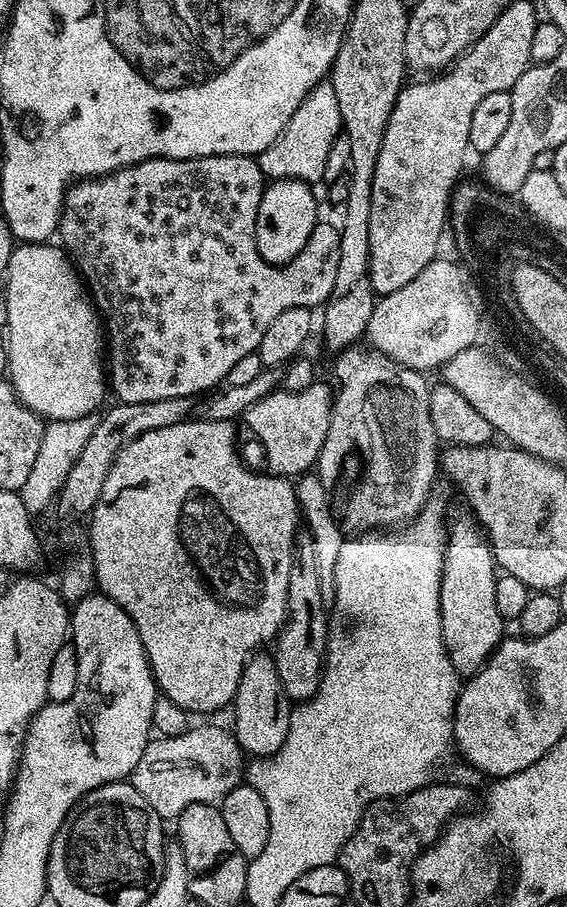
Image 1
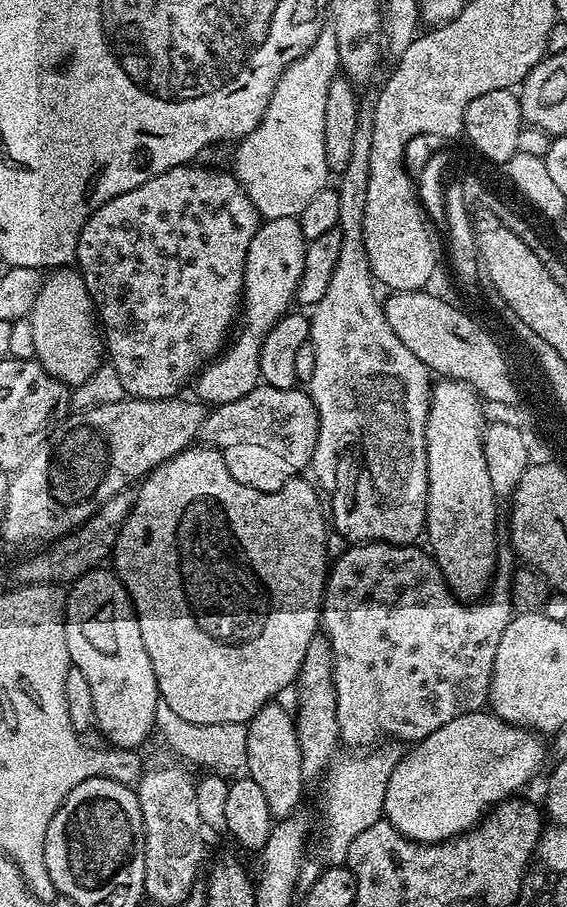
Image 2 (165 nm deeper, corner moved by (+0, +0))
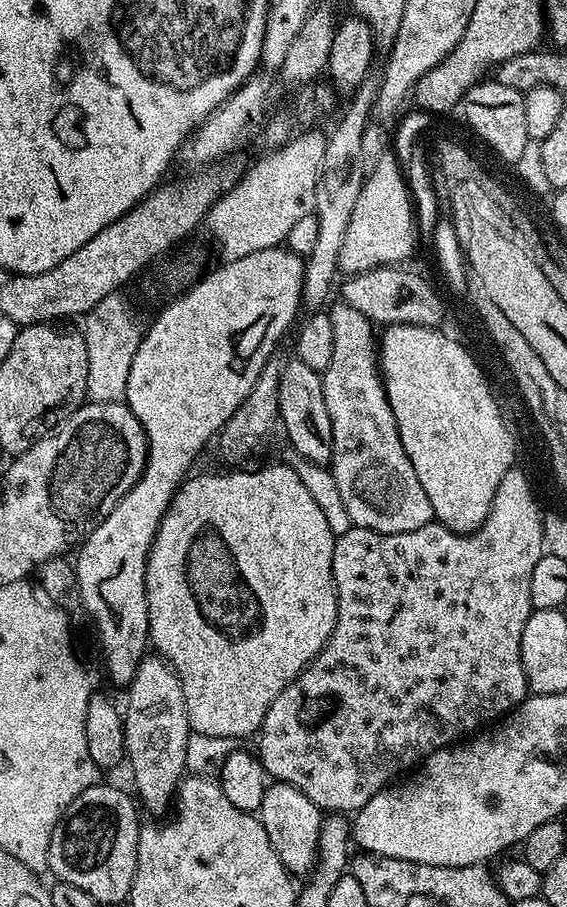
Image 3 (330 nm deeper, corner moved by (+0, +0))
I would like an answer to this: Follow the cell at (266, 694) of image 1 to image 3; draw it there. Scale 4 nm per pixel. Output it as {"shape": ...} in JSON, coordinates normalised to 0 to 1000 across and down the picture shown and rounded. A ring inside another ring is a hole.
{"shape":[[[480,862],[462,875],[462,889],[455,896],[462,911],[469,915],[469,924],[476,924],[476,933],[497,946],[497,950],[517,967],[536,968],[557,954],[557,938],[568,907],[568,893],[533,871],[510,864]]]}

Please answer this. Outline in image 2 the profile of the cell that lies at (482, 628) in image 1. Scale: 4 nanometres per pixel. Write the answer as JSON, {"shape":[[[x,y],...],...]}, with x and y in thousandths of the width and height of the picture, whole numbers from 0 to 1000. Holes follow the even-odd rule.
{"shape":[[[776,417],[767,420],[762,430],[762,442],[755,449],[755,464],[751,465],[751,509],[755,510],[755,577],[751,579],[751,596],[755,595],[757,600],[753,600],[753,603],[758,605],[762,614],[769,617],[769,623],[774,624],[792,650],[802,655],[806,662],[820,664],[845,663],[862,652],[864,645],[871,639],[875,614],[878,612],[878,599],[875,600],[875,555],[878,555],[878,548],[868,535],[864,518],[857,514],[854,483],[850,480],[850,473],[857,467],[857,462],[854,463],[857,454],[852,449],[847,451],[847,445],[850,447],[848,438],[841,437],[836,429],[825,423],[818,423],[811,419]]]}

